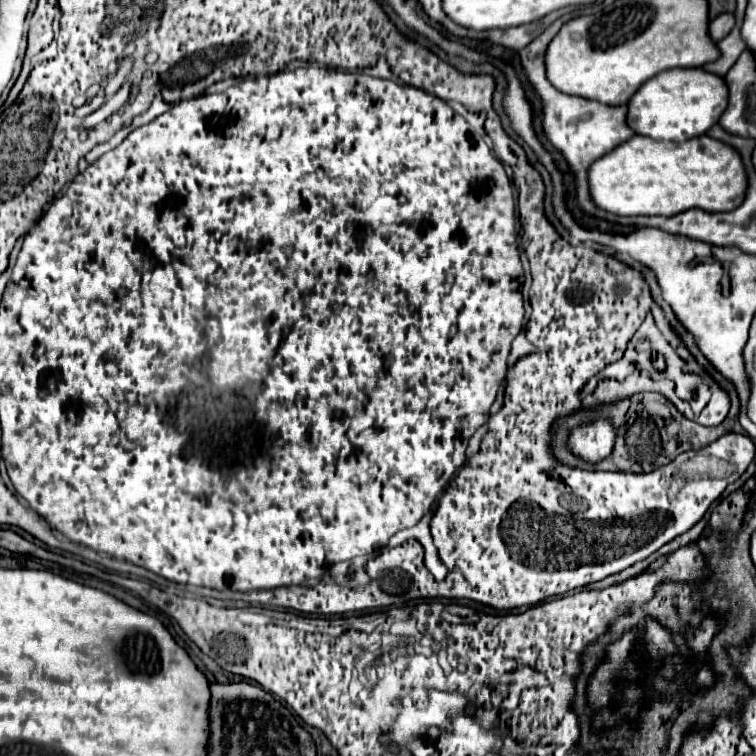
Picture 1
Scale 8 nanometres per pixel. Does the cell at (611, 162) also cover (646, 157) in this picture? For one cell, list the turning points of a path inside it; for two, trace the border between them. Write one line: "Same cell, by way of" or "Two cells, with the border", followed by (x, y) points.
Same cell, by way of (628, 153)

